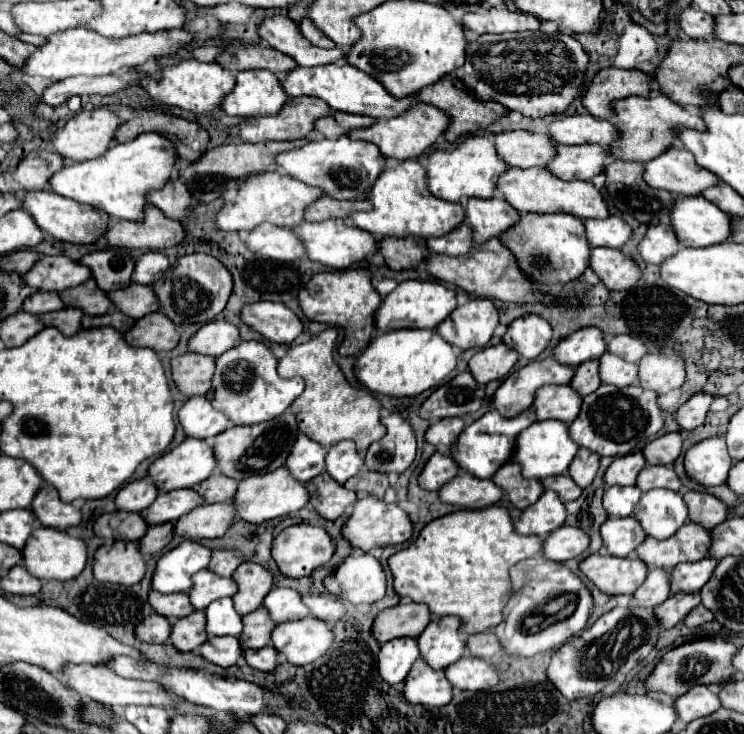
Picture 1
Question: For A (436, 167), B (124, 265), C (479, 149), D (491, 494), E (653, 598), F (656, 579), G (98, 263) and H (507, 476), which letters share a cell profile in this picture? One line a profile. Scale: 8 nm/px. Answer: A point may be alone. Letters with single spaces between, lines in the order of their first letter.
A C
B G
D
E F
H

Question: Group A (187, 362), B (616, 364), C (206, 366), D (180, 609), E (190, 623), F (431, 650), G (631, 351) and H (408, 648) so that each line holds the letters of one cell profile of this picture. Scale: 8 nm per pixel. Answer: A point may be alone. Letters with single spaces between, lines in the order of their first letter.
A C
B
D
E
F
G
H

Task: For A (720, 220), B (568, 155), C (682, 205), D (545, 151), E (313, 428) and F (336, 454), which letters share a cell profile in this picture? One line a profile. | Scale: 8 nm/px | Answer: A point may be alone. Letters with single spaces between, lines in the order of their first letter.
A C
B
D
E
F

